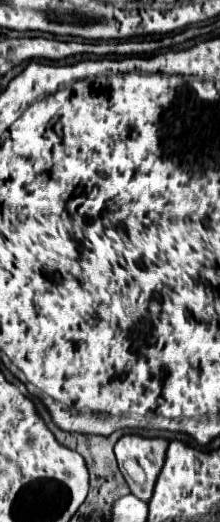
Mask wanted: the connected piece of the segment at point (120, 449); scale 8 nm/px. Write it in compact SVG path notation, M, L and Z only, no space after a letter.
M124 435L118 443L116 443L116 459L122 465L126 459L136 459L140 463L140 467L146 471L146 483L144 485L136 485L128 475L128 485L132 495L136 495L142 501L150 501L156 479L160 475L160 469L164 465L164 455L166 455L166 447L168 441L166 439L146 439L146 437L138 437L138 435Z

